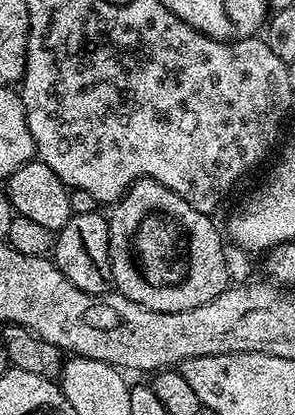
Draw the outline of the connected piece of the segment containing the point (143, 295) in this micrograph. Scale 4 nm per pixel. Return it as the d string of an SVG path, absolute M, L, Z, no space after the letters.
M137 180L121 195L121 199L112 205L110 212L113 213L108 213L107 219L109 221L109 261L113 271L113 288L122 296L131 298L131 302L139 302L139 306L147 306L147 310L178 312L179 310L191 310L195 306L203 306L203 302L211 302L211 298L215 298L223 289L230 287L231 281L223 260L225 244L223 243L223 236L221 240L216 226L213 225L214 217L195 210L195 206L183 202L183 198L179 198L179 194L175 194L167 186L163 186L154 180Z

